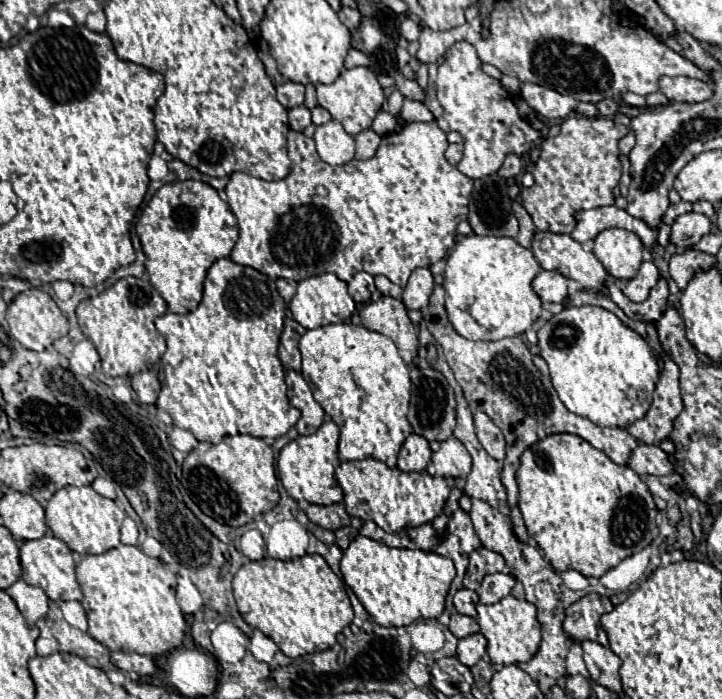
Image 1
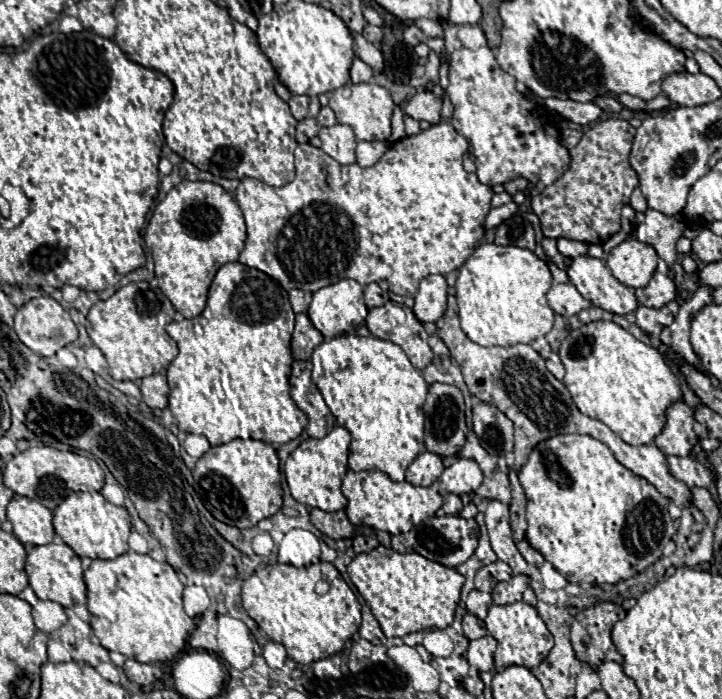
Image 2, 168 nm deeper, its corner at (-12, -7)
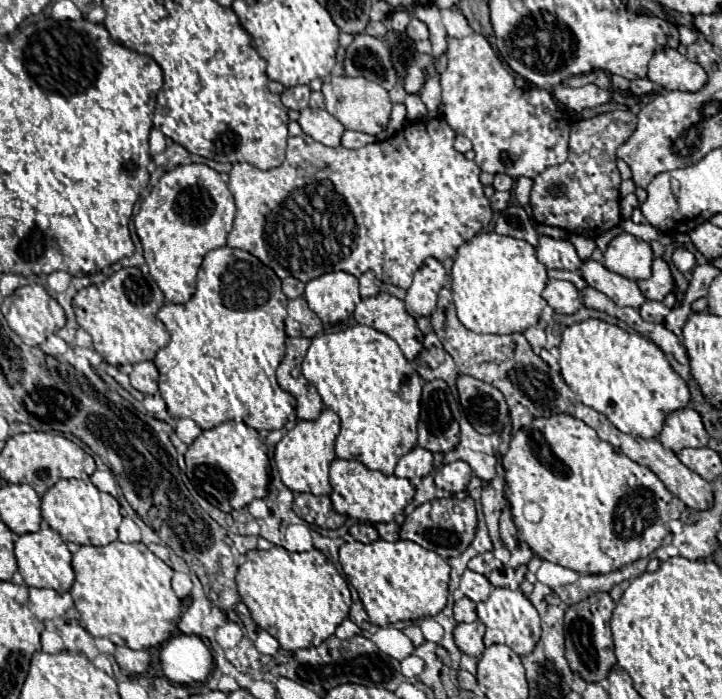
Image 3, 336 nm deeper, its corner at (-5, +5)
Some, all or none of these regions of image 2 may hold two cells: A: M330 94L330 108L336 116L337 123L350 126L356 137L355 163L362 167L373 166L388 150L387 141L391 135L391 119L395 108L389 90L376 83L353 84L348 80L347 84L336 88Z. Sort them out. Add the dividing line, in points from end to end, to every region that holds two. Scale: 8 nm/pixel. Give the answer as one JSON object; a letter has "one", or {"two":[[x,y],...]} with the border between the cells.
{"A":{"two":[[357,141],[372,141],[386,141]]}}

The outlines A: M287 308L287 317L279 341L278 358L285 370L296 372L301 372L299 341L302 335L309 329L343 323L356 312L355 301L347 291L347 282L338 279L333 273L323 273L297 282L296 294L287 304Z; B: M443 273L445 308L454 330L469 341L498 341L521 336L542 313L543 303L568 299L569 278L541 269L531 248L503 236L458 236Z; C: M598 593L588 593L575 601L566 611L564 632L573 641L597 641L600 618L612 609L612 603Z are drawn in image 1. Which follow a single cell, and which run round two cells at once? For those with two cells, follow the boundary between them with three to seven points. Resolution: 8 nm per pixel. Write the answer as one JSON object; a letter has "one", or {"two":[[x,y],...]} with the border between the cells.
{"A":{"two":[[288,310],[291,317],[307,329]]},"B":{"two":[[541,269],[533,277],[531,288],[542,303]]},"C":"one"}

